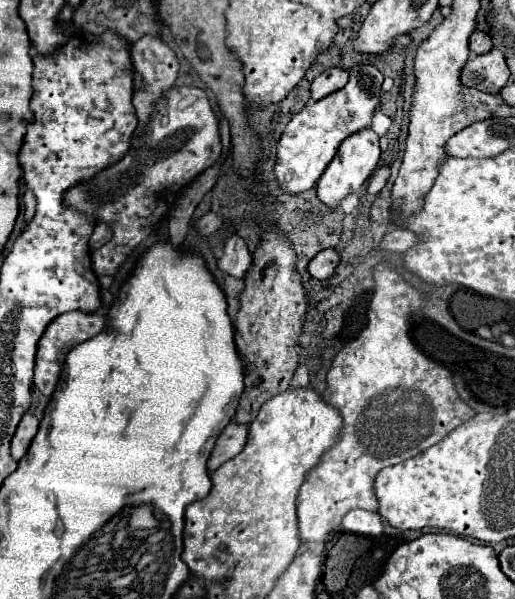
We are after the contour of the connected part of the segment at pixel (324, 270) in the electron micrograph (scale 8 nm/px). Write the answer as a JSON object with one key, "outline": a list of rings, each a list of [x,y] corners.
{"outline":[[[324,249],[320,251],[308,265],[308,273],[314,279],[328,279],[334,275],[336,267],[340,263],[340,255],[336,249]]]}

